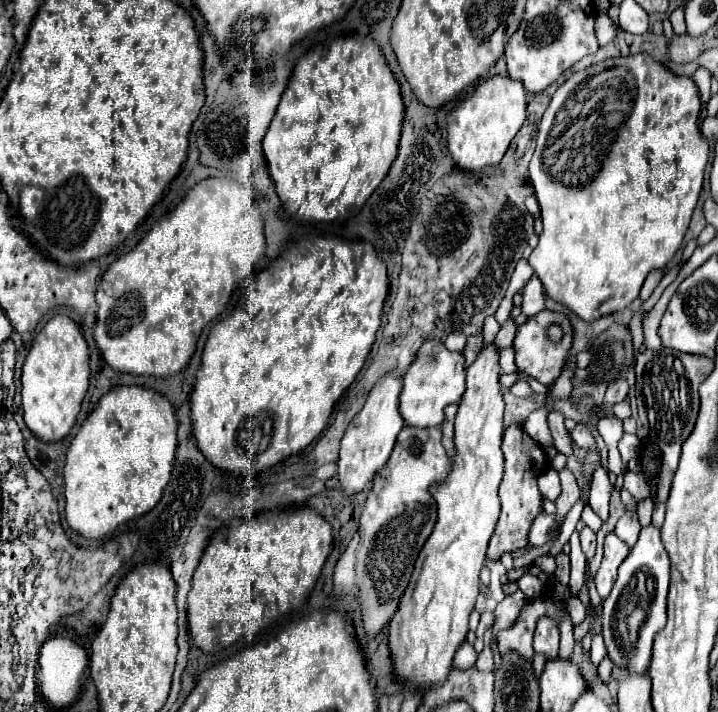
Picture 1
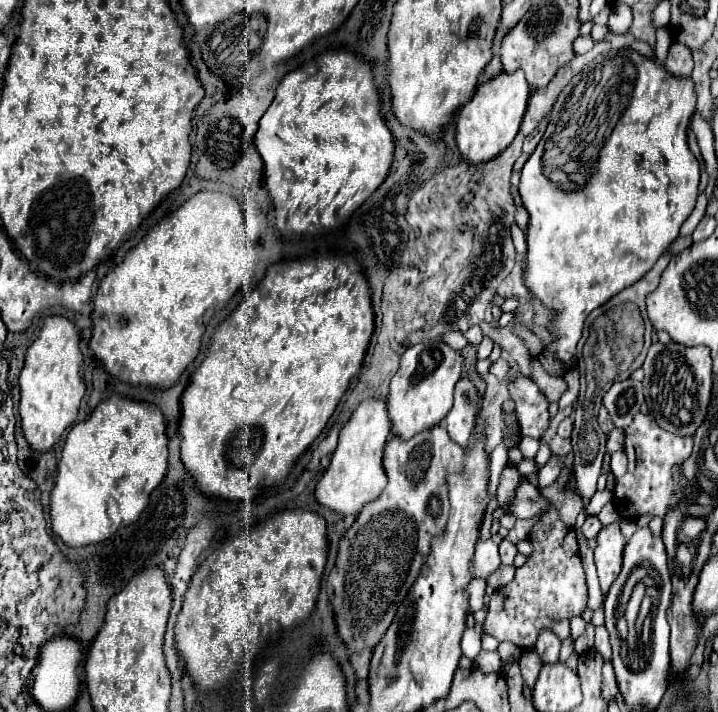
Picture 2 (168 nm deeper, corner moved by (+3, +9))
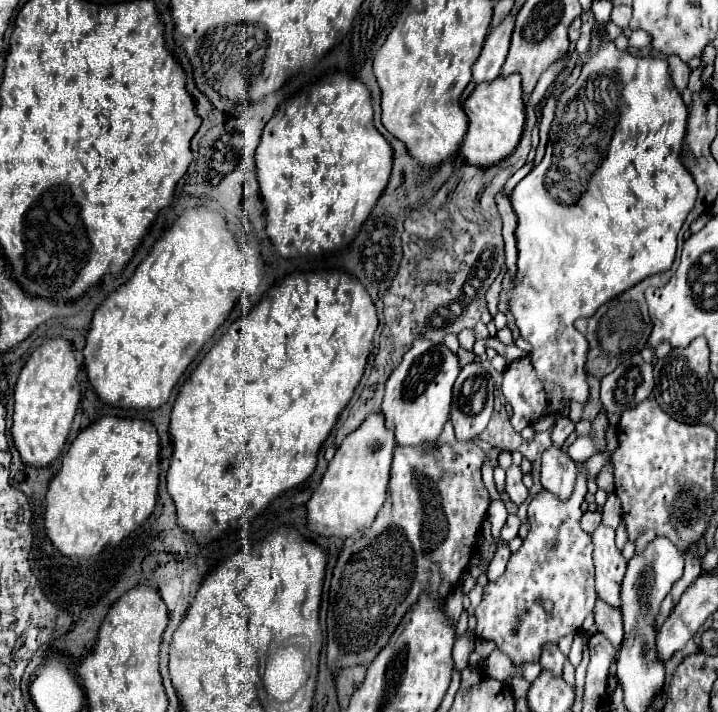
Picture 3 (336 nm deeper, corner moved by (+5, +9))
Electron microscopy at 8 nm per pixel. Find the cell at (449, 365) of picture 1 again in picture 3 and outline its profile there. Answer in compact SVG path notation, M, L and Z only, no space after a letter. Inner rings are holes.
M426 338L414 340L412 348L404 354L400 366L390 374L382 402L386 428L394 432L398 444L418 446L422 442L436 442L450 414L452 386L458 374L458 356L452 354L444 344L434 344Z

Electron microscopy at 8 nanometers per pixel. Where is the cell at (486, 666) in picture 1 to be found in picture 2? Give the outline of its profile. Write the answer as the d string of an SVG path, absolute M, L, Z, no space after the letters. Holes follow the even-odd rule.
M482 650L482 652L476 656L474 664L480 666L482 672L496 672L496 670L500 670L500 656L498 656L496 652L486 652L486 650Z

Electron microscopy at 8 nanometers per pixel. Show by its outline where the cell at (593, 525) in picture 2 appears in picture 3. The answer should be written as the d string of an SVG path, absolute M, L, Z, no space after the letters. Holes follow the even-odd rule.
M586 512L586 514L582 516L582 530L584 530L584 532L592 534L592 532L598 528L598 524L600 524L600 514L598 514L598 512Z

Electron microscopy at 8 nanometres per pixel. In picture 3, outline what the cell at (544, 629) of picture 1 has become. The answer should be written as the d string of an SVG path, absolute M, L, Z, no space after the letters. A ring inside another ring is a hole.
M548 644L542 648L542 654L540 654L540 666L544 670L550 670L552 674L562 674L562 666L564 666L564 660L566 656L558 650L558 646L554 644Z

